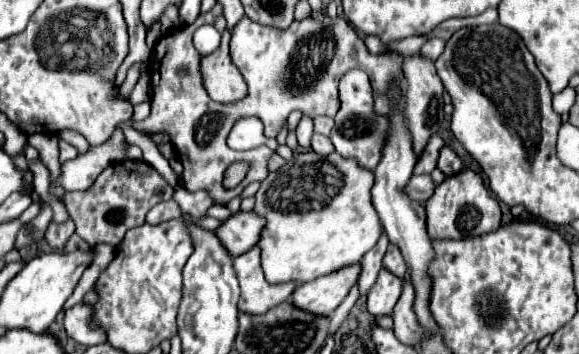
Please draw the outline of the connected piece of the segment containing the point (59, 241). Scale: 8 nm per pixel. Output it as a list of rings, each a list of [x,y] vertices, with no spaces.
[[[68,218],[68,220],[62,222],[62,224],[50,222],[50,226],[48,226],[44,238],[46,238],[46,242],[48,242],[52,248],[62,250],[64,244],[66,244],[66,240],[72,236],[72,232],[74,232],[74,222]]]

